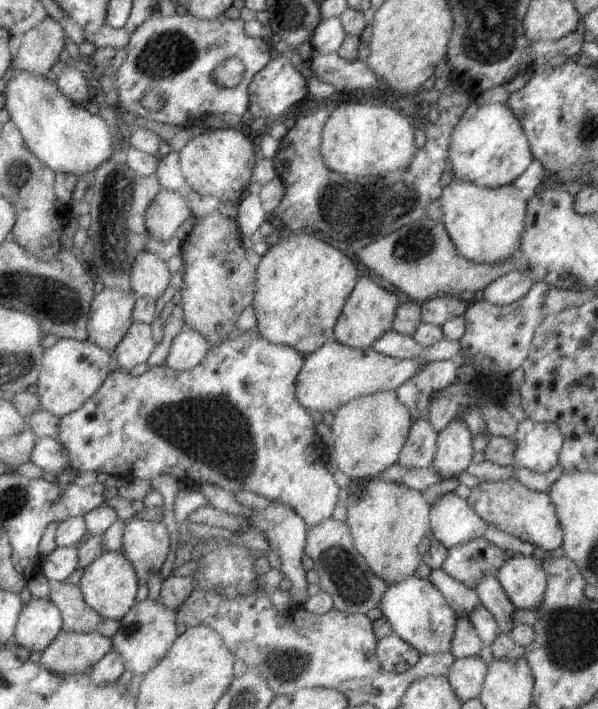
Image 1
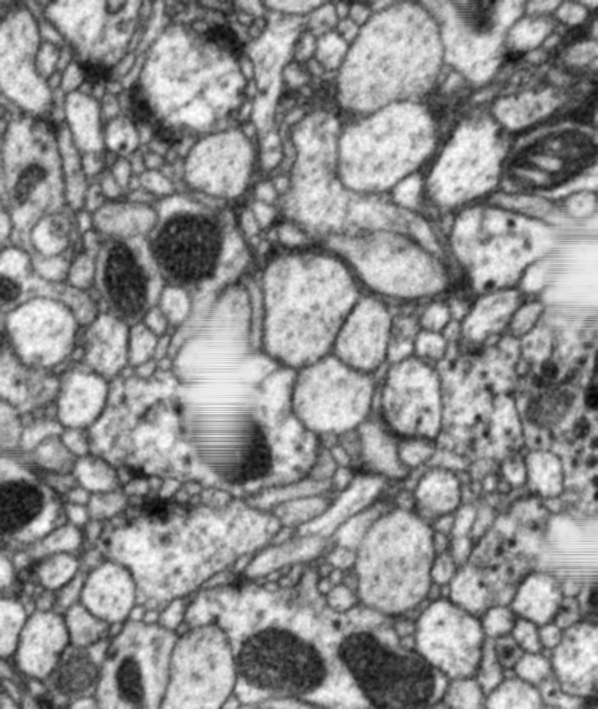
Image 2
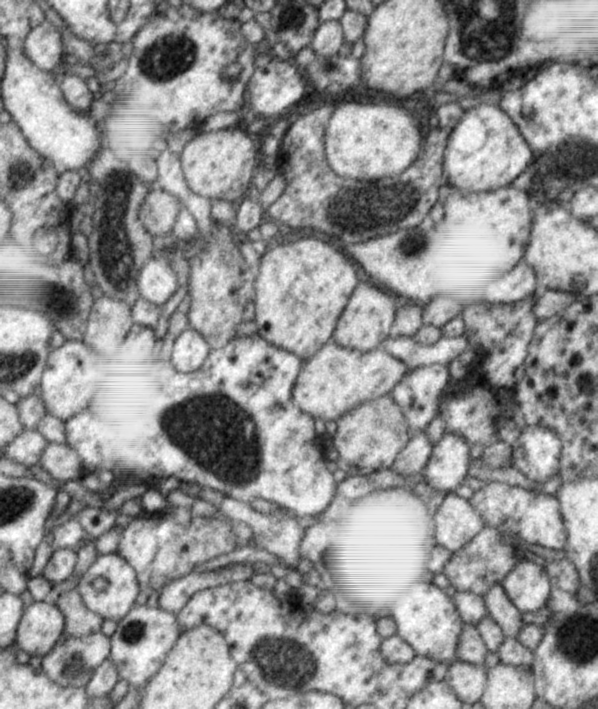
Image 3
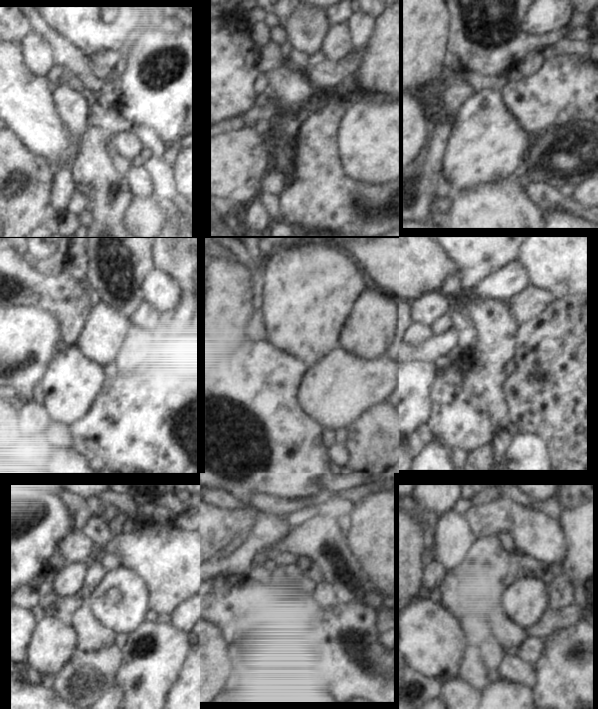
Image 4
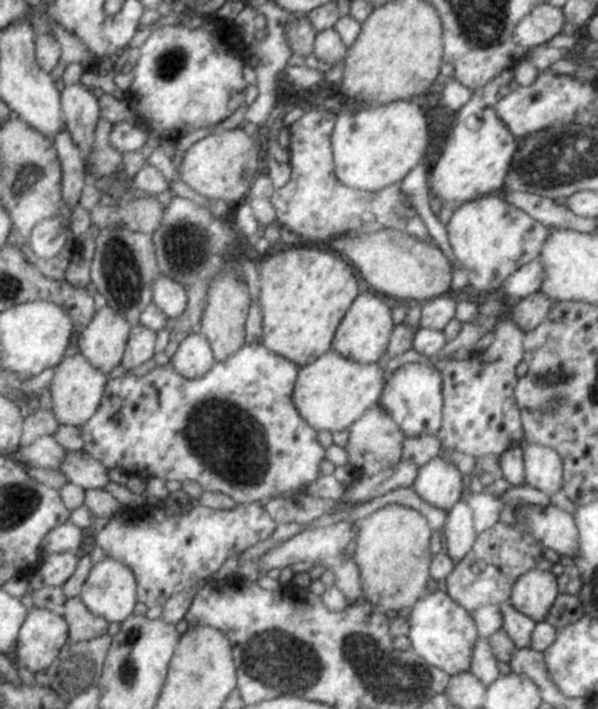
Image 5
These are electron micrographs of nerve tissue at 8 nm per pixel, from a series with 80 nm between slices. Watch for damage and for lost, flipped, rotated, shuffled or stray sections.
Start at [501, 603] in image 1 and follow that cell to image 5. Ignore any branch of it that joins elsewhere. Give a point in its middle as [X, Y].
[519, 628]

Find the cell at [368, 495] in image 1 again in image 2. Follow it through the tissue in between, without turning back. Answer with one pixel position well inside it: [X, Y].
[392, 565]

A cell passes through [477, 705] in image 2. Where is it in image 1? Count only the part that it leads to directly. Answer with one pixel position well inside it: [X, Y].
[466, 675]

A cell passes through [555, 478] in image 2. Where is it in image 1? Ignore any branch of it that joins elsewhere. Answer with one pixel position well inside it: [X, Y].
[537, 445]

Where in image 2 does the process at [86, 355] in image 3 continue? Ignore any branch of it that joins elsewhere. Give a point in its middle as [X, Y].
[84, 395]

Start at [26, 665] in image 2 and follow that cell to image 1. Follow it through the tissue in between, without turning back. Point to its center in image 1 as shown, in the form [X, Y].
[40, 624]

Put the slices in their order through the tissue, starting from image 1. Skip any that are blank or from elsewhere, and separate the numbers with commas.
1, 3, 4, 5, 2

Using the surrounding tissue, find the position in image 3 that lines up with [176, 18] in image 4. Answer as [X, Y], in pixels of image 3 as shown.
[184, 12]

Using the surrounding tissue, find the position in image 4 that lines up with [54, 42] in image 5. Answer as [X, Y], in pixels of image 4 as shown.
[46, 48]

